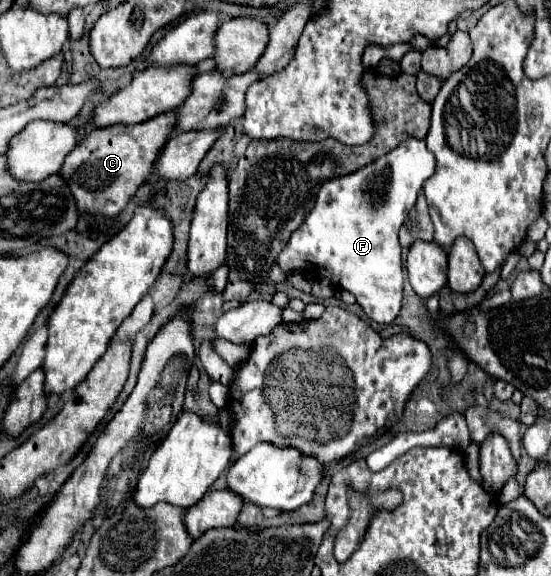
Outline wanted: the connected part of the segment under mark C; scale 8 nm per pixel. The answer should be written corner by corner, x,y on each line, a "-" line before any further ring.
168,113
156,115
144,123
136,125
112,125
104,129
92,129
90,133
84,135
84,139
66,155
66,161
62,169
58,171
60,177
64,177
68,189
72,191
72,197
76,199
76,207
80,213
90,213
90,215
102,215
102,217
116,217
128,203
128,199
136,193
136,189
150,177
152,173
152,163
156,161
156,155
168,141
168,135
172,131
172,121
174,117

